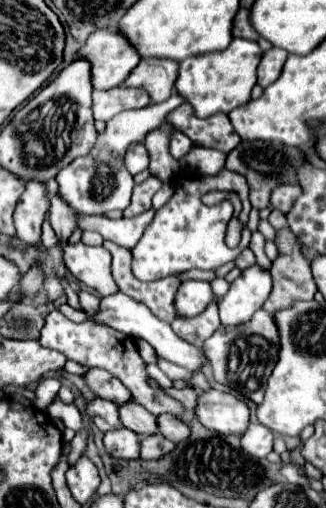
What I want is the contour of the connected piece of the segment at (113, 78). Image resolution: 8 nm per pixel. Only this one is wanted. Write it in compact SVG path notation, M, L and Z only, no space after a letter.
M94 31L78 51L92 65L92 87L98 91L122 85L140 57L118 31Z

